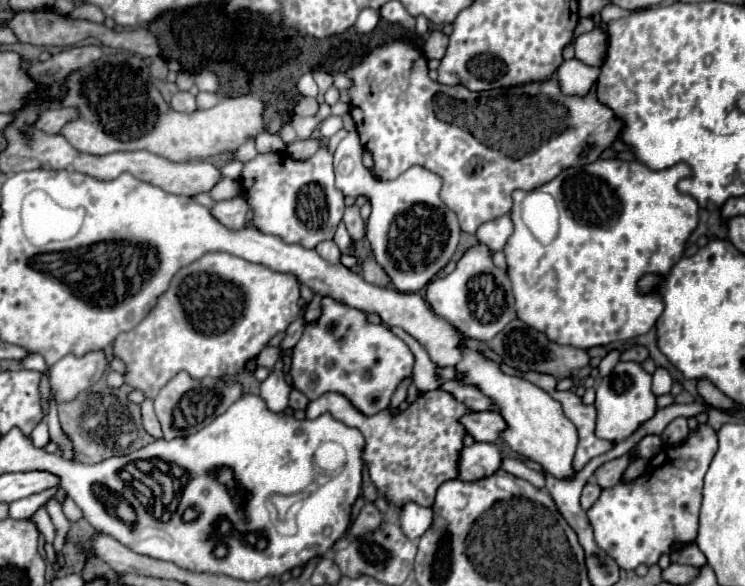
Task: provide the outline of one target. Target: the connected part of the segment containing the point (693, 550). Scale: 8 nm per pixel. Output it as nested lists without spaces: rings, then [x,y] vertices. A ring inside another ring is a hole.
[[[696,543],[692,545],[674,545],[674,551],[670,553],[674,563],[682,563],[682,565],[694,565],[694,567],[702,567],[706,565],[704,553],[698,549]]]

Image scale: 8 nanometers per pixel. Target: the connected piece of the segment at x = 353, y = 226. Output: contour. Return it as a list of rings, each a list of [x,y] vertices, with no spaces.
[[[352,205],[352,207],[346,209],[344,223],[346,223],[346,229],[348,229],[348,233],[352,235],[354,241],[360,241],[364,237],[364,219],[362,219],[360,209],[356,205]]]

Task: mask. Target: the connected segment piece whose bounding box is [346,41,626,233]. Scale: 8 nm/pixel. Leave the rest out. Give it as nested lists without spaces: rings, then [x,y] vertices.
[[[392,41],[374,49],[364,63],[352,67],[346,75],[354,81],[350,89],[350,115],[362,145],[372,157],[376,153],[376,177],[384,181],[396,179],[412,165],[422,165],[438,173],[444,181],[442,201],[458,215],[464,233],[476,233],[482,223],[508,215],[512,209],[512,191],[534,191],[568,167],[594,163],[620,139],[626,125],[608,105],[600,103],[596,83],[586,95],[562,93],[556,77],[490,91],[470,91],[464,85],[450,87],[428,79],[426,59],[420,59],[420,51],[402,41]]]

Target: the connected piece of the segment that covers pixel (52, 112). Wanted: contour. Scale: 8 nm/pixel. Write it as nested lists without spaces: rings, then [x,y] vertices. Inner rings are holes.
[[[46,109],[38,115],[34,127],[46,131],[48,135],[56,135],[66,121],[76,117],[76,109]]]

